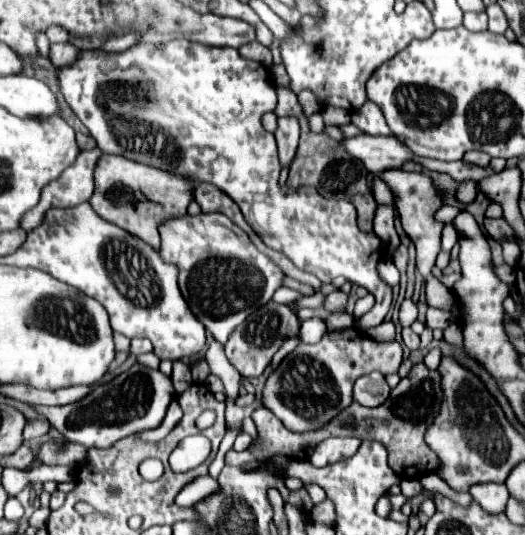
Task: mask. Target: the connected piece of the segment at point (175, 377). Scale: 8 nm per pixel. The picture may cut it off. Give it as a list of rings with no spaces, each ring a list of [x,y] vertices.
[[[174,362],[174,372],[172,372],[172,382],[174,382],[174,388],[176,388],[176,394],[180,396],[186,388],[192,386],[192,374],[190,374],[190,368],[184,364],[184,362]]]

